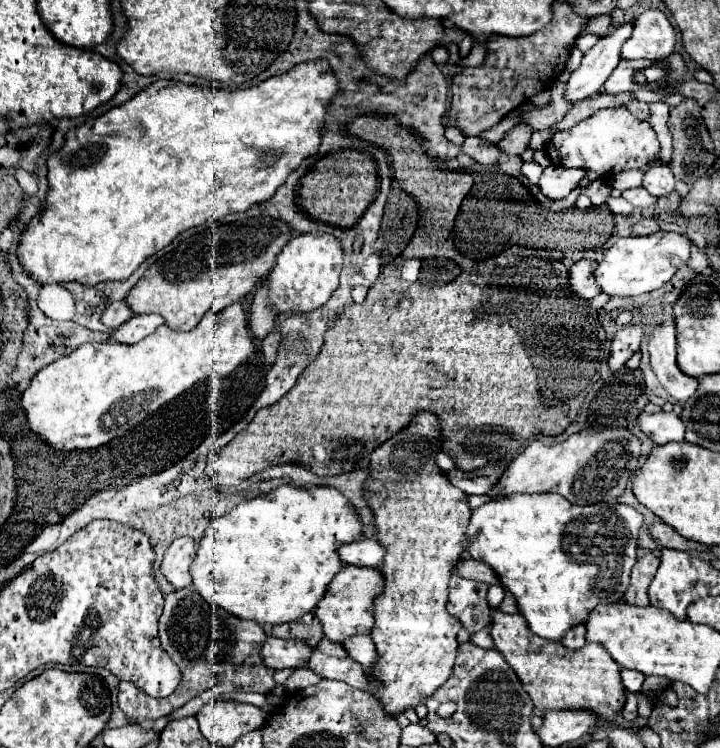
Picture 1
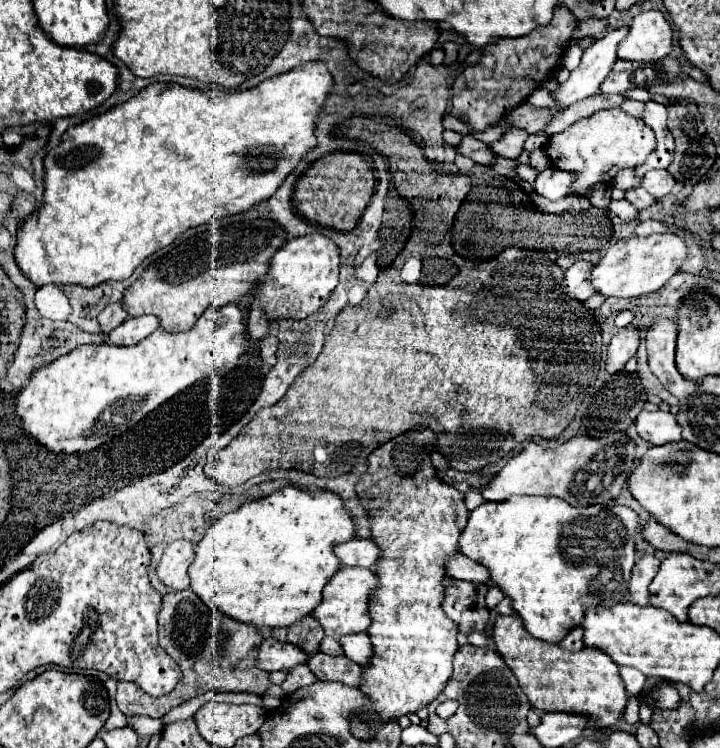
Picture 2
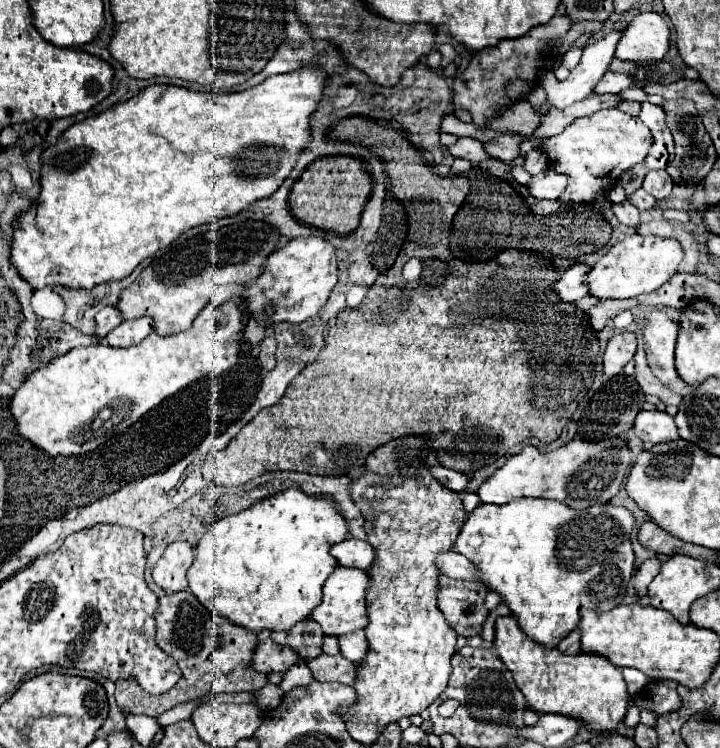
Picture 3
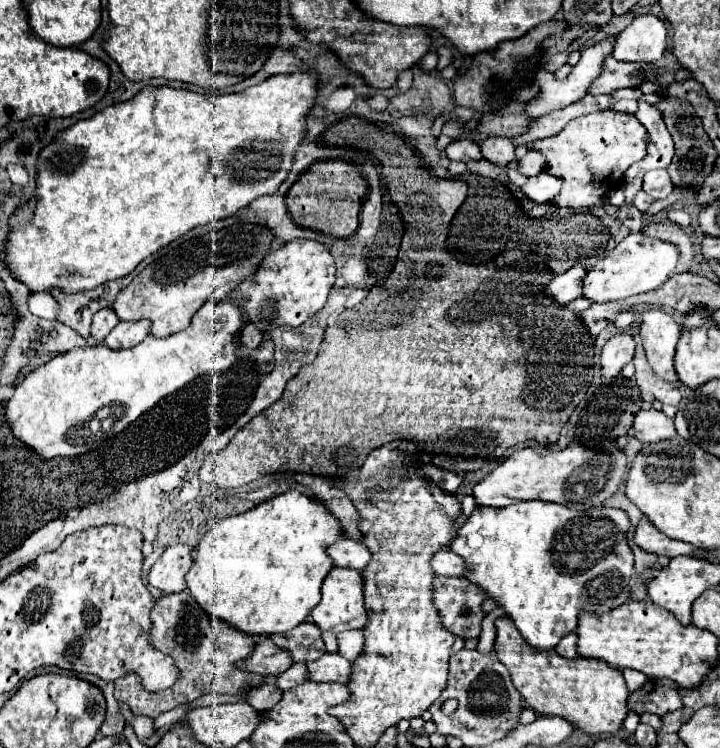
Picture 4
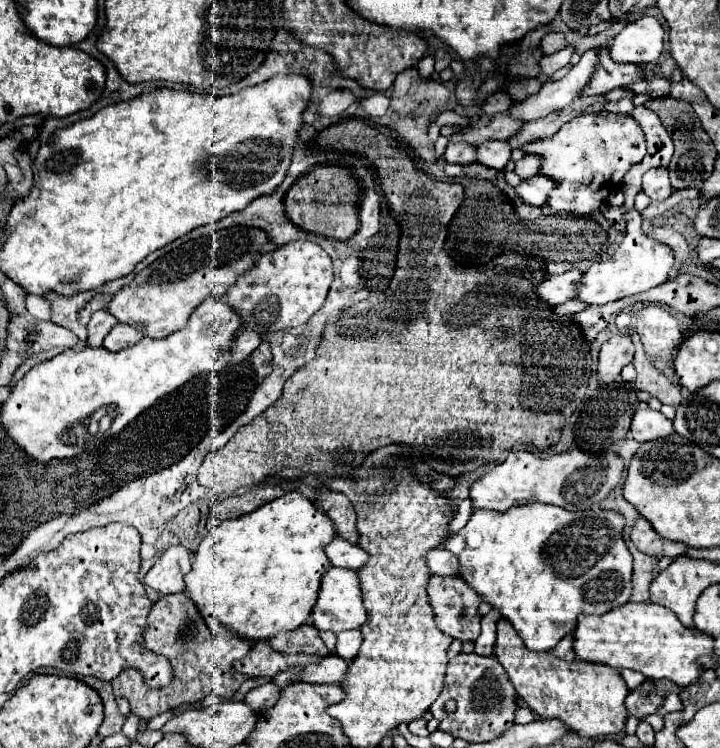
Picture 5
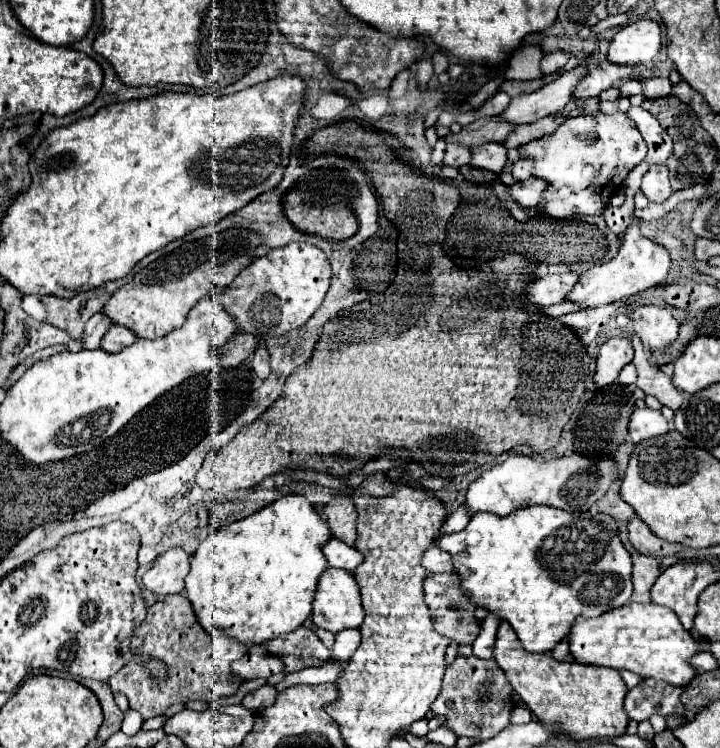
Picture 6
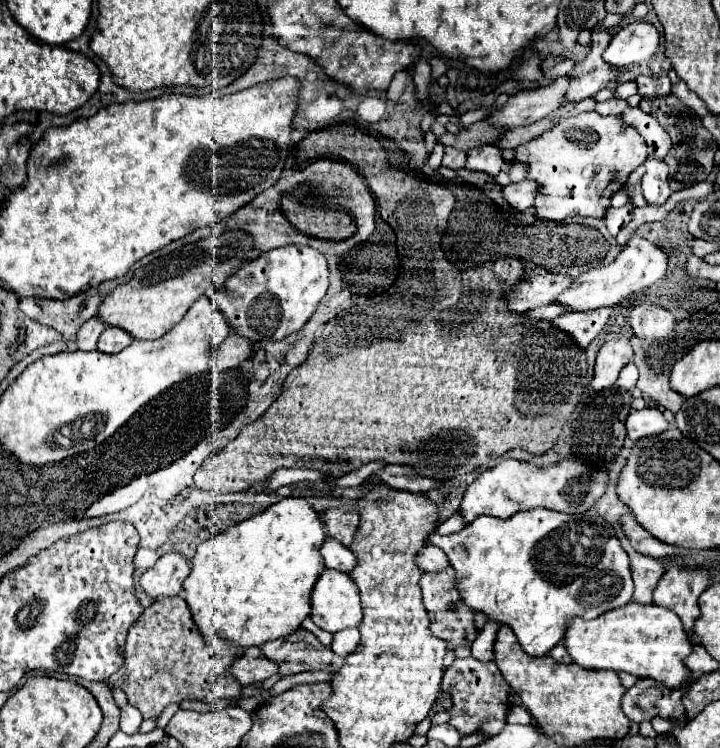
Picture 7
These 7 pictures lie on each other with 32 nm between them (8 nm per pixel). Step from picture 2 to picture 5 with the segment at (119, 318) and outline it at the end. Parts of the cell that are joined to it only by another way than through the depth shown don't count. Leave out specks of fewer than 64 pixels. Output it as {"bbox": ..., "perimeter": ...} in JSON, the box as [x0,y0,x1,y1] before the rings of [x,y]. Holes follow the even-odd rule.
{"bbox":[86,310,114,348],"perimeter":[[[106,310],[96,312],[90,322],[88,322],[88,338],[86,338],[86,346],[90,348],[98,348],[104,340],[104,336],[110,332],[110,328],[114,326],[114,318],[110,318],[110,314],[106,314]]]}

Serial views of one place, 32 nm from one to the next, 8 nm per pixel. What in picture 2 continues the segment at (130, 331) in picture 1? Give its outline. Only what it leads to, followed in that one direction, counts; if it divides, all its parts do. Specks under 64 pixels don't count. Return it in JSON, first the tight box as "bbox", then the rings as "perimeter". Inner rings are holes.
{"bbox":[108,316,158,346],"perimeter":[[[138,316],[124,320],[118,328],[108,334],[108,342],[116,346],[134,346],[152,334],[158,328],[158,320],[154,316]]]}

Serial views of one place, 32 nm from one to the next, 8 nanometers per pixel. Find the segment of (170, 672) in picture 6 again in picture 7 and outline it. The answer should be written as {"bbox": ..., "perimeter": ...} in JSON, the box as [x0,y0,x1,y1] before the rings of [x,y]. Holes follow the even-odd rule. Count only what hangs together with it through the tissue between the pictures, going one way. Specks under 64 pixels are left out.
{"bbox":[110,596,240,718],"perimeter":[[[180,596],[156,600],[144,610],[136,624],[128,630],[124,664],[110,676],[110,684],[126,692],[128,702],[136,706],[144,718],[158,718],[168,704],[182,700],[202,700],[216,704],[218,700],[238,698],[240,686],[230,678],[230,662],[236,658],[234,646],[216,640],[206,644],[190,618],[190,608]]]}

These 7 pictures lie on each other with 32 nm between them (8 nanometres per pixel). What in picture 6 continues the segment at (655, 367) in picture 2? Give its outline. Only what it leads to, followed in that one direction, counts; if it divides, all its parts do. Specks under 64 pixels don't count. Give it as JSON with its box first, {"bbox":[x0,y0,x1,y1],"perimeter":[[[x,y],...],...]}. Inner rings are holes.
{"bbox":[630,304,678,348],"perimeter":[[[642,304],[630,314],[634,320],[634,332],[648,348],[670,346],[678,338],[678,320],[662,304]]]}

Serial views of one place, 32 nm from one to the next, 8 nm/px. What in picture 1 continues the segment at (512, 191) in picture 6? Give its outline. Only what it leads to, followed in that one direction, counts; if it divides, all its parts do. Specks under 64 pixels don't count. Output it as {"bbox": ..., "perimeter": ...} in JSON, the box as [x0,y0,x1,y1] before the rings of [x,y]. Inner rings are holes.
{"bbox":[536,166,582,200],"perimeter":[[[548,166],[542,172],[536,186],[546,198],[560,200],[560,198],[566,198],[570,190],[574,190],[574,186],[578,184],[578,178],[582,178],[582,170],[562,170],[560,166]]]}

